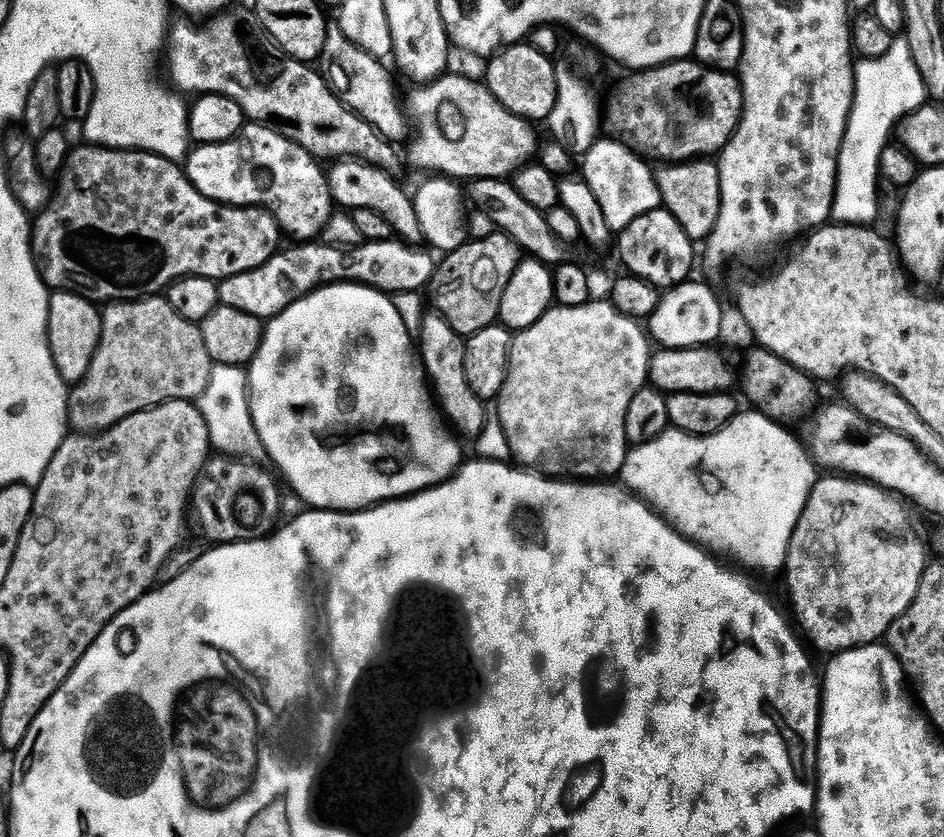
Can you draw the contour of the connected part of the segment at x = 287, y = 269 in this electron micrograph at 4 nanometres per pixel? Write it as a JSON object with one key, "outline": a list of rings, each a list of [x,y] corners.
{"outline":[[[300,242],[295,246],[297,248],[286,249],[285,247],[277,251],[275,256],[254,270],[223,277],[218,284],[220,304],[246,310],[248,314],[261,318],[271,318],[289,308],[301,296],[315,292],[325,281],[335,277],[332,276],[335,272],[340,272],[344,268],[343,247],[335,243]]]}

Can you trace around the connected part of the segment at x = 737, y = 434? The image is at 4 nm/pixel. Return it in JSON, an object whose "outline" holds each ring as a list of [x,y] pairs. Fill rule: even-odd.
{"outline":[[[747,410],[741,411],[725,428],[709,436],[696,436],[672,426],[637,443],[629,451],[627,472],[629,485],[637,484],[640,488],[649,488],[656,496],[664,495],[696,524],[714,530],[728,528],[730,539],[748,548],[757,548],[770,563],[780,565],[787,561],[794,526],[798,526],[798,518],[818,479],[818,465],[801,437],[799,440],[794,433],[787,432],[778,421]]]}

